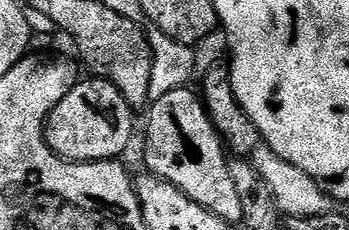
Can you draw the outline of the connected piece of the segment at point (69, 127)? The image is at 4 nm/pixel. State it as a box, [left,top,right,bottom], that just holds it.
[45,80,133,163]

